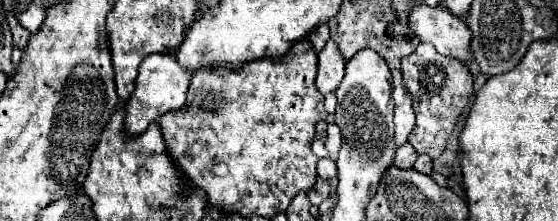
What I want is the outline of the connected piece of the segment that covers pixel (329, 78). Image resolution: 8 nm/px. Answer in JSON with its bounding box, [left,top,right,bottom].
[315,40,345,94]

